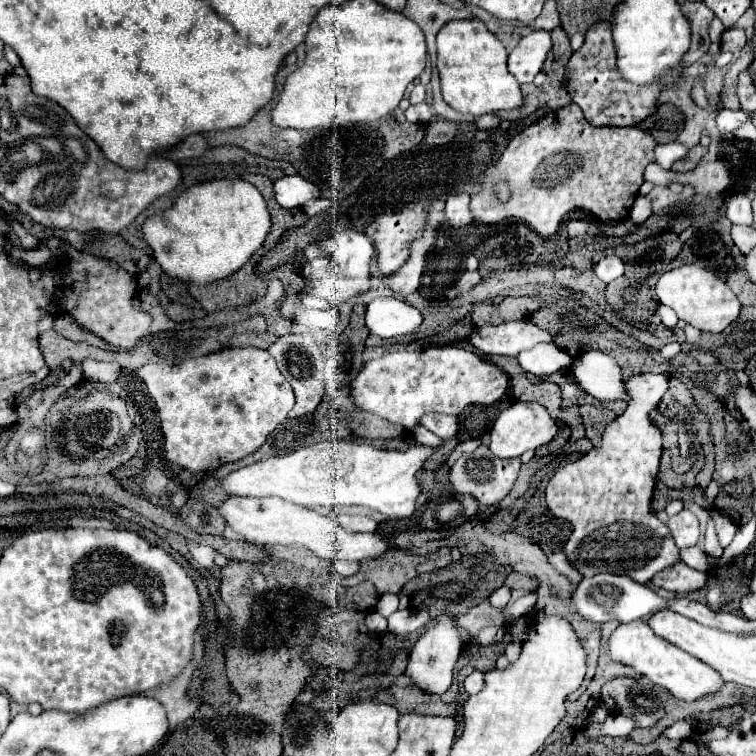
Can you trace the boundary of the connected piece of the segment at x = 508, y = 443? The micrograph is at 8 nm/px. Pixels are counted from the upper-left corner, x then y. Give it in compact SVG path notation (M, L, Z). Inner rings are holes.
M512 403L506 407L498 419L492 425L490 431L490 451L498 455L500 459L510 459L510 457L520 457L528 449L538 449L542 445L548 445L558 433L556 421L548 415L546 407L540 403Z

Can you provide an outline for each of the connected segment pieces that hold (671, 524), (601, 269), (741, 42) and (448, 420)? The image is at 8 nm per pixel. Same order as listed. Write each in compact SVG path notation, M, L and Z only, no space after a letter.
M682 511L674 517L668 519L668 529L676 541L678 549L686 549L686 547L694 547L698 543L700 537L700 523L696 519L696 515L692 515L690 511Z
M608 255L604 259L600 259L596 265L594 265L594 273L598 279L602 279L604 283L610 283L614 281L616 277L624 275L624 261L616 255Z
M730 27L722 33L722 51L740 53L746 45L746 31L742 27Z
M428 413L420 421L424 427L428 427L432 433L436 433L442 441L456 437L456 417L454 415L442 415L442 413Z

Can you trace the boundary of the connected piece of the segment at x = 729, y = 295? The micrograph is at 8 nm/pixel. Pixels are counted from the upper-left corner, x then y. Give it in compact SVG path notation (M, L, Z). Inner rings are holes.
M682 265L678 269L664 273L656 283L656 295L658 301L662 305L672 307L682 321L708 333L722 333L740 315L742 307L736 295L722 279L718 279L712 271L706 271L698 265Z

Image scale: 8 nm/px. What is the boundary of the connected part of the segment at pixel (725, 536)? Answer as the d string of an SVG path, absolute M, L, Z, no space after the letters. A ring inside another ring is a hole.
M710 509L710 513L714 515L714 521L716 521L716 533L718 533L718 541L720 541L720 545L722 545L722 547L728 547L738 527L736 527L726 515L722 515L720 511Z

